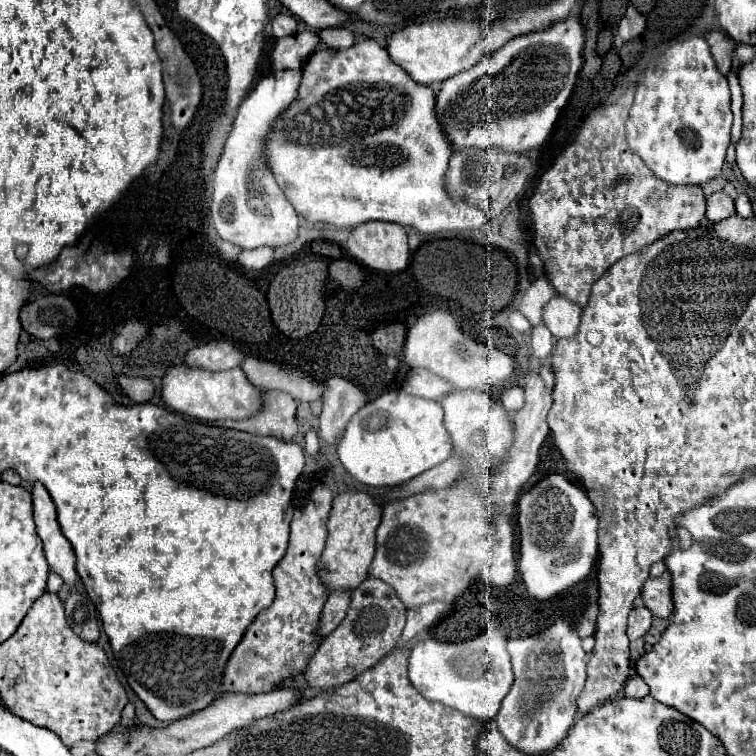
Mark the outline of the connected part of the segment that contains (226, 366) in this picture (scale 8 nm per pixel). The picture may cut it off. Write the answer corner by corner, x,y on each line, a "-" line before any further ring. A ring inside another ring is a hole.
220,339
204,343
204,346
198,346
198,348
192,348
184,356
184,362
188,366
198,366
206,370
230,370
230,368
242,366
244,356
246,354
238,350
232,342

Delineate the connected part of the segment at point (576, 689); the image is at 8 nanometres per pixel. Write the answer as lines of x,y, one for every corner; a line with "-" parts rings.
556,620
540,634
508,640
514,684
502,700
496,726
512,746
526,754
552,750
574,724
576,698
586,682
586,652
578,632
564,620

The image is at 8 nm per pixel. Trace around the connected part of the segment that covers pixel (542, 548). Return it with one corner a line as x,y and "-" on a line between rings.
560,474
544,476
532,490
520,496
518,522
518,572
536,600
550,600
590,574
598,556
598,516
582,488

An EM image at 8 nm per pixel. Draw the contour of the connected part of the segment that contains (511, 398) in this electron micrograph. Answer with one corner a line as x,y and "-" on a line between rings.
512,386
502,394
502,404
510,414
518,412
524,406
524,390
520,386

